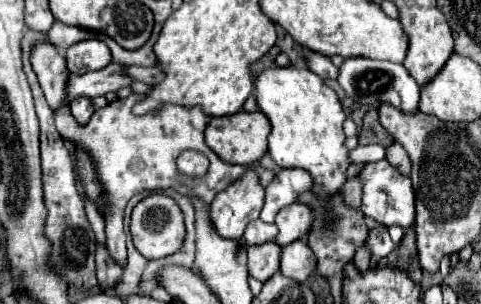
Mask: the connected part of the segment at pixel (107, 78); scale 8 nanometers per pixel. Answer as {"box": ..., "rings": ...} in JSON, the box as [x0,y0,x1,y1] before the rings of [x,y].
{"box":[65,63,133,103],"rings":[[[111,63],[105,69],[89,71],[89,73],[83,73],[83,75],[69,73],[65,101],[71,103],[73,99],[79,99],[79,97],[105,95],[109,91],[117,91],[119,87],[127,87],[131,83],[133,83],[131,77],[127,73],[121,73],[119,63]]]}

